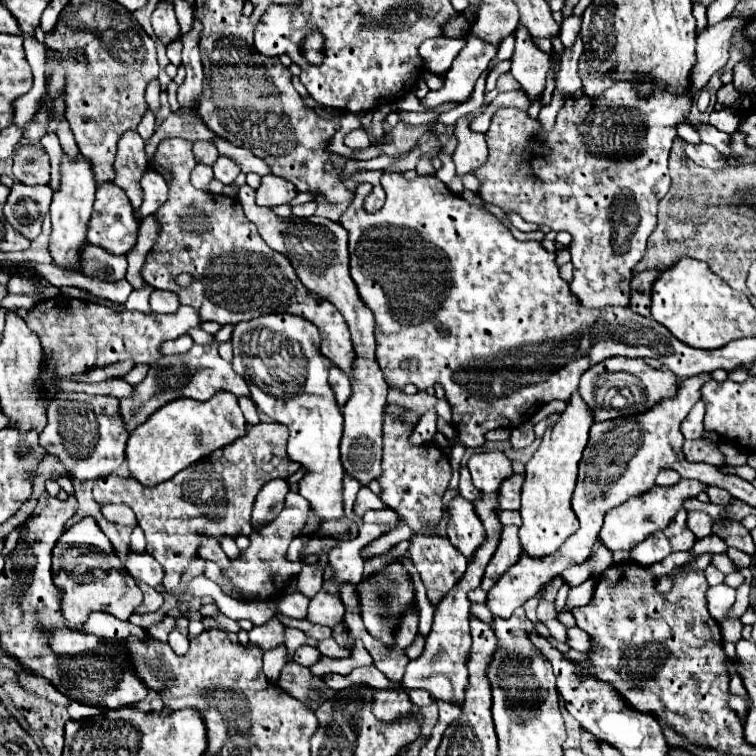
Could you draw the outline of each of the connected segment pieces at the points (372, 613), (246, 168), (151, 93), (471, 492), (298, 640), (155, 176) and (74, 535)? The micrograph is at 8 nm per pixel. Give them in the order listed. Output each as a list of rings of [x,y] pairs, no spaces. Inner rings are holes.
[[[392,562],[390,566],[372,572],[368,578],[364,578],[358,586],[360,590],[360,614],[364,618],[364,626],[374,638],[380,637],[381,642],[386,646],[393,645],[393,633],[397,628],[400,614],[404,614],[404,610],[408,606],[412,606],[412,602],[416,602],[416,590],[414,584],[410,580],[410,572],[404,568],[402,562]]]
[[[222,138],[212,140],[212,142],[216,144],[218,152],[220,152],[222,156],[234,160],[234,164],[236,164],[244,174],[248,174],[248,172],[256,172],[258,176],[266,176],[266,174],[270,174],[268,164],[266,164],[264,160],[256,158],[250,150],[244,150],[244,148],[240,148],[240,146],[234,146],[234,144],[230,144],[228,140],[222,140]]]
[[[152,80],[152,82],[148,84],[148,90],[146,90],[146,102],[148,102],[148,106],[150,106],[150,110],[152,110],[154,114],[158,114],[158,110],[160,110],[160,100],[158,100],[158,94],[160,94],[158,80]]]
[[[462,466],[460,468],[460,496],[464,496],[466,500],[474,502],[478,498],[478,492],[476,492],[476,486],[472,486],[472,480],[470,480],[470,474],[468,470]]]
[[[285,628],[284,630],[284,644],[288,650],[288,661],[293,660],[294,652],[300,646],[307,644],[312,647],[317,646],[318,641],[313,638],[307,637],[304,632],[300,632],[300,630],[292,630],[292,628]]]
[[[148,168],[142,174],[140,184],[142,184],[142,190],[144,190],[144,202],[142,202],[136,218],[144,218],[144,216],[154,214],[168,200],[168,184],[164,182],[162,174],[158,174],[156,170]]]
[[[84,518],[78,524],[74,524],[68,532],[64,532],[60,538],[60,546],[62,546],[62,550],[82,546],[82,548],[90,548],[96,552],[112,554],[110,540],[102,534],[102,530],[98,528],[98,524],[92,518]]]

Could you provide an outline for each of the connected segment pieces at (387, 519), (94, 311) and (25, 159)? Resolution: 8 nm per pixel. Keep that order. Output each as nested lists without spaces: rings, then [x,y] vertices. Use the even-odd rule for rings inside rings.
[[[382,510],[382,512],[368,512],[366,516],[364,516],[364,522],[374,522],[374,524],[384,524],[388,530],[386,532],[390,532],[390,530],[394,530],[396,526],[398,526],[398,514],[394,512],[394,510]]]
[[[66,298],[46,300],[36,304],[28,316],[26,324],[38,334],[44,352],[50,362],[48,370],[54,374],[84,374],[90,368],[104,368],[110,362],[134,358],[136,362],[152,364],[162,356],[160,344],[166,340],[174,340],[176,336],[186,334],[190,328],[200,326],[200,316],[192,306],[180,306],[176,314],[140,314],[140,312],[108,312],[102,304],[92,304],[86,300]],[[86,328],[86,330],[78,330]],[[118,336],[118,338],[116,338]]]
[[[24,144],[14,154],[12,172],[14,172],[14,178],[22,184],[48,184],[50,158],[40,146]]]

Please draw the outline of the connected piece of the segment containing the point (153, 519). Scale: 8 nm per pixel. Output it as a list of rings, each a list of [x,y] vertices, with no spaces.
[[[284,424],[248,426],[248,434],[230,446],[224,446],[188,470],[176,474],[160,486],[140,486],[136,478],[108,474],[94,482],[94,500],[98,504],[126,504],[138,518],[138,526],[146,534],[146,552],[156,558],[164,570],[164,588],[174,592],[180,576],[188,570],[188,562],[198,556],[198,534],[216,536],[248,536],[252,532],[250,512],[260,488],[274,480],[286,480],[300,470],[300,464],[290,462],[286,454],[288,428]]]

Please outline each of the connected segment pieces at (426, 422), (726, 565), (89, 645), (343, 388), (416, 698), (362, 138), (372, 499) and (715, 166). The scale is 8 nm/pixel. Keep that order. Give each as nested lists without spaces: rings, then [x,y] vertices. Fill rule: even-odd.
[[[429,410],[428,412],[426,412],[421,417],[418,425],[415,427],[415,430],[410,436],[410,442],[414,445],[426,444],[426,442],[431,442],[437,430],[437,417],[438,416],[434,410]]]
[[[716,554],[716,556],[712,556],[710,564],[712,564],[712,566],[716,566],[716,568],[718,568],[718,570],[723,574],[734,572],[734,564],[730,562],[730,558],[728,558],[726,554]]]
[[[60,628],[50,636],[48,644],[52,646],[52,652],[60,656],[80,656],[86,652],[96,652],[96,648],[100,646],[100,638],[78,630]]]
[[[332,366],[328,382],[330,382],[330,386],[332,386],[334,394],[336,394],[336,404],[344,406],[348,402],[348,398],[350,398],[350,380],[348,380],[348,376],[340,368]]]
[[[410,690],[410,700],[416,706],[426,706],[426,704],[434,702],[434,696],[430,692],[426,692],[426,690]]]
[[[356,128],[350,134],[346,134],[344,144],[350,148],[368,148],[370,140],[368,140],[368,134],[364,132],[364,128]]]
[[[360,488],[358,498],[356,498],[356,502],[354,502],[354,514],[356,514],[358,518],[362,518],[366,510],[372,510],[372,508],[378,508],[378,506],[384,506],[384,504],[380,502],[380,498],[378,498],[370,488]]]
[[[684,142],[686,146],[686,156],[690,160],[694,160],[698,166],[704,166],[704,168],[712,168],[712,170],[720,170],[720,168],[726,168],[728,162],[724,162],[724,154],[716,152],[714,146],[710,144],[688,144]]]

